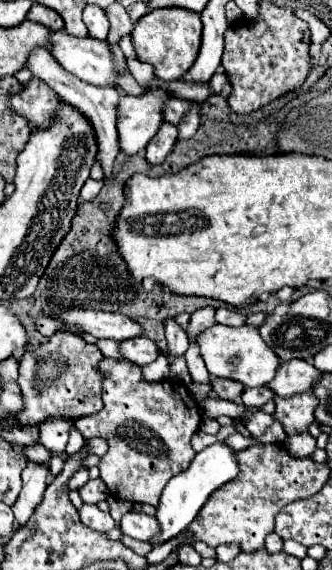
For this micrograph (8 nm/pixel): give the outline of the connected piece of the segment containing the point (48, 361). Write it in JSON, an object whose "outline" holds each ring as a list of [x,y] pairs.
{"outline":[[[54,333],[46,343],[28,349],[20,361],[20,387],[24,395],[24,411],[20,411],[22,425],[40,425],[48,419],[62,417],[68,421],[94,415],[102,409],[104,375],[98,371],[102,351],[86,343],[76,333]]]}

